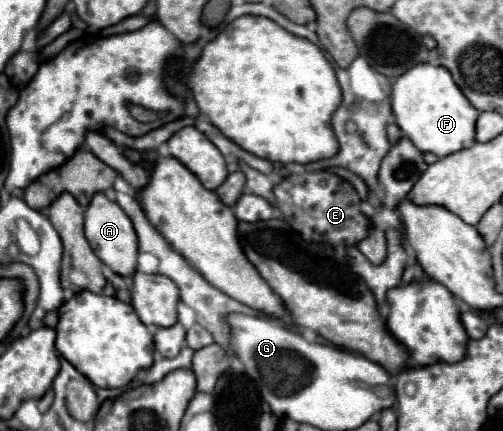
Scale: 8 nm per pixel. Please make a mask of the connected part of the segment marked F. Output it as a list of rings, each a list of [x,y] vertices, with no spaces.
[[[423,62],[403,72],[403,76],[397,76],[391,86],[391,108],[395,124],[423,152],[433,152],[443,158],[449,152],[469,148],[475,142],[475,122],[479,112],[469,104],[451,72],[443,66]]]

